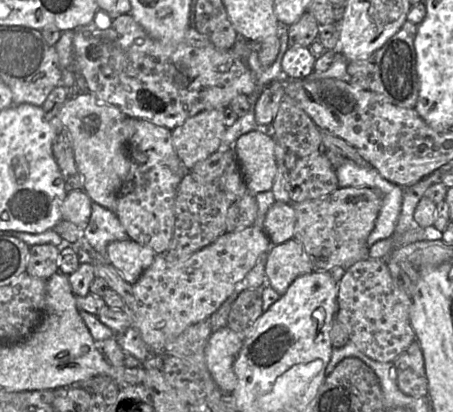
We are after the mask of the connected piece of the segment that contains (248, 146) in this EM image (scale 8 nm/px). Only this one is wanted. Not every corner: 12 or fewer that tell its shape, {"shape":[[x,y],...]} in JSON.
{"shape":[[266,129],[240,136],[234,154],[252,194],[269,191],[276,141]]}

